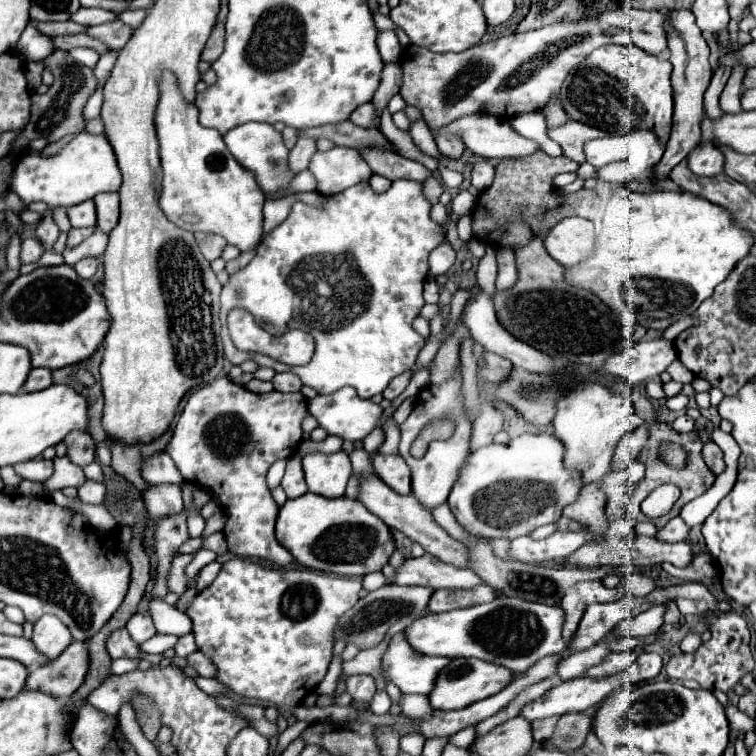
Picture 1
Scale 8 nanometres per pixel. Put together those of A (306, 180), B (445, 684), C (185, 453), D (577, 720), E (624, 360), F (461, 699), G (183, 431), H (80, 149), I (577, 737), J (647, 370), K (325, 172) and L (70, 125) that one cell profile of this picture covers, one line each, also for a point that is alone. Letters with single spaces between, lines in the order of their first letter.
A
B F
C G
D I
E J
H
K
L

